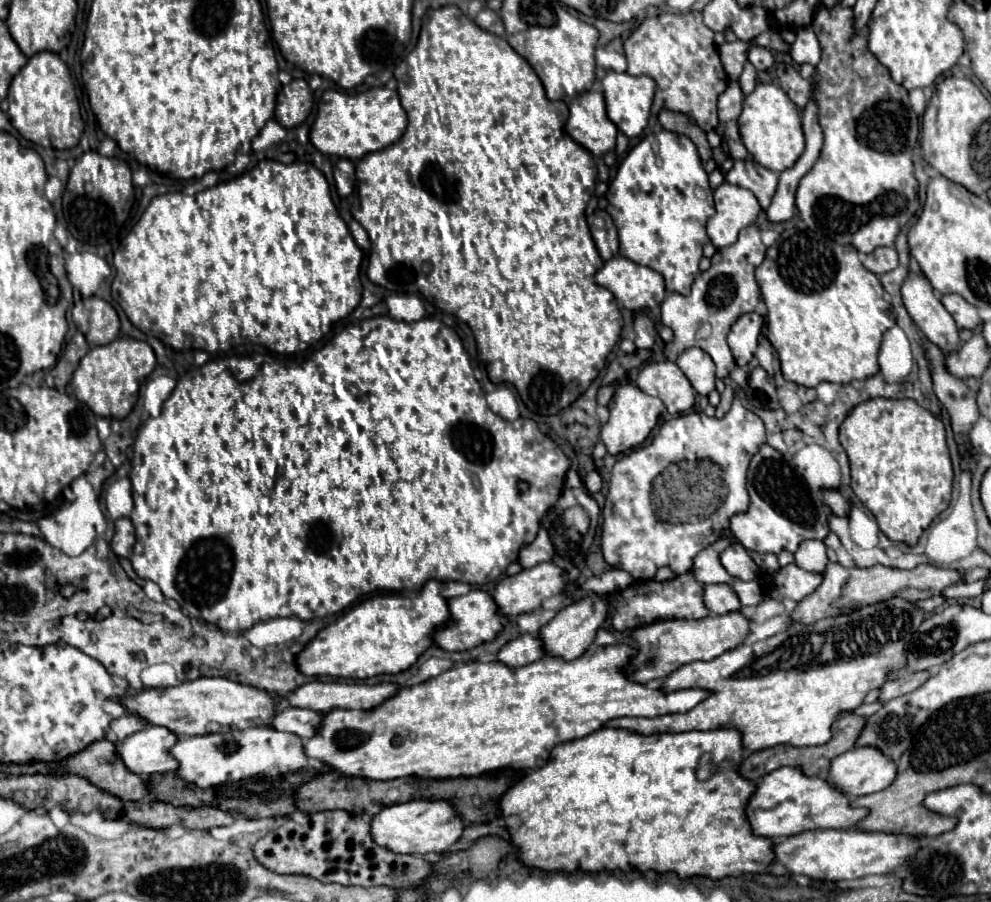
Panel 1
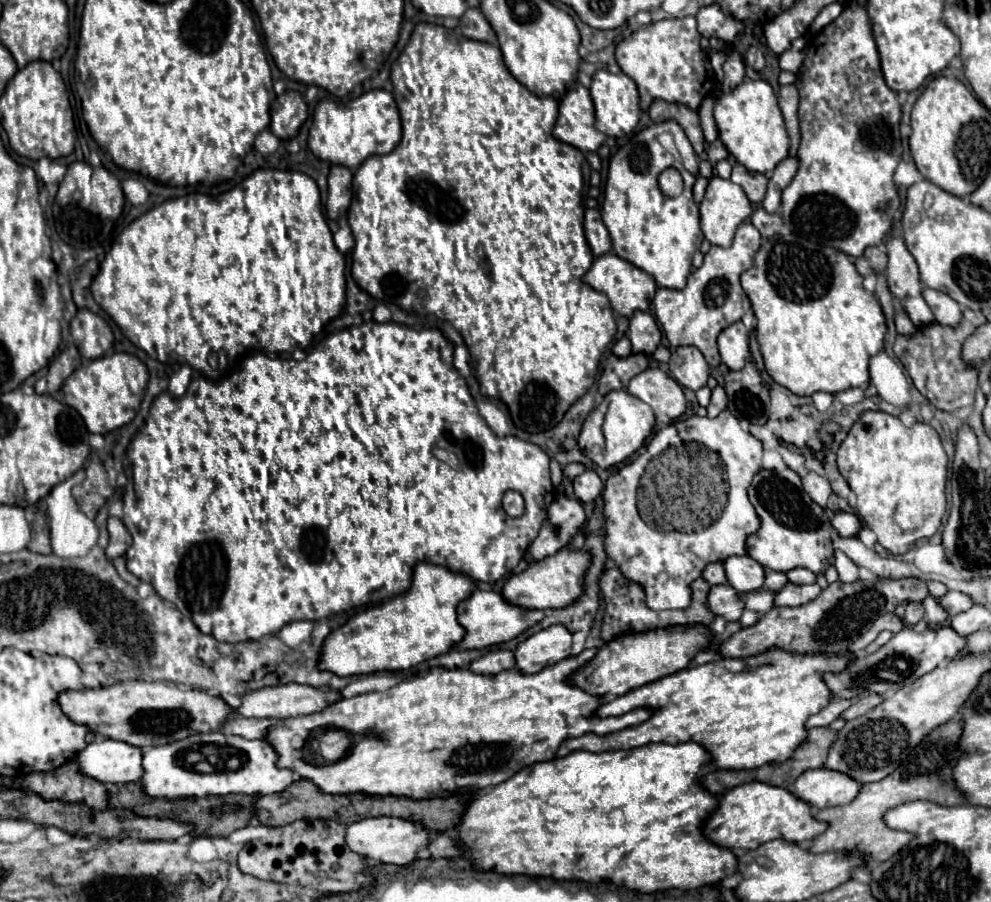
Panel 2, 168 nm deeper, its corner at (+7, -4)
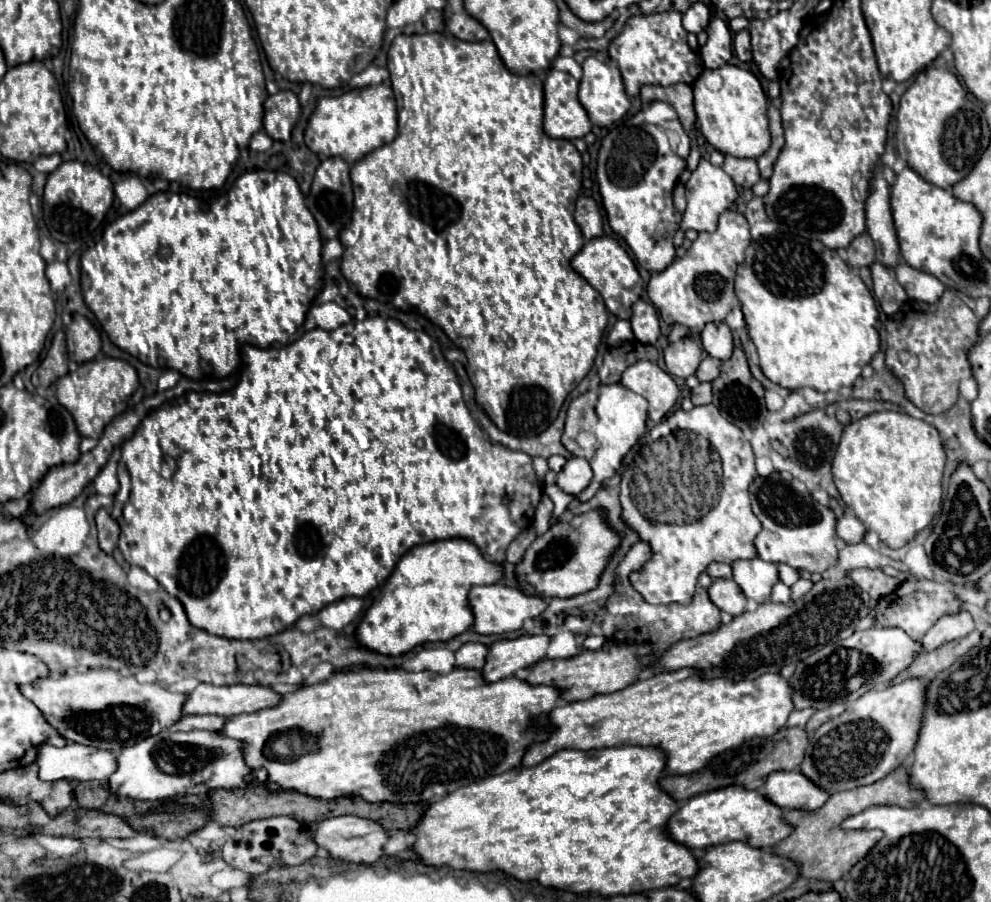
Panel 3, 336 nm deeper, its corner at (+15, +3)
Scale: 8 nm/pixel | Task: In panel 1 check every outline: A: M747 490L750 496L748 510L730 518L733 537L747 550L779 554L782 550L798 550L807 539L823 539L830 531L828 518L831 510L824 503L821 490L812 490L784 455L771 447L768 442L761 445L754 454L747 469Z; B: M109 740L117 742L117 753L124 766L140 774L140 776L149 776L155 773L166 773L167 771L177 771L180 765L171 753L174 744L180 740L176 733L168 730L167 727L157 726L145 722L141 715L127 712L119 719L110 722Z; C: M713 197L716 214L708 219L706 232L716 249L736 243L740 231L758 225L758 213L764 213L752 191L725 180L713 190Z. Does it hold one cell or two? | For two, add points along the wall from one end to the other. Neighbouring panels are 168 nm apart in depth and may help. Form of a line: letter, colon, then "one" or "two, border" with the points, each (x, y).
A: one
B: two, border (149, 724), (133, 732), (117, 742)
C: one

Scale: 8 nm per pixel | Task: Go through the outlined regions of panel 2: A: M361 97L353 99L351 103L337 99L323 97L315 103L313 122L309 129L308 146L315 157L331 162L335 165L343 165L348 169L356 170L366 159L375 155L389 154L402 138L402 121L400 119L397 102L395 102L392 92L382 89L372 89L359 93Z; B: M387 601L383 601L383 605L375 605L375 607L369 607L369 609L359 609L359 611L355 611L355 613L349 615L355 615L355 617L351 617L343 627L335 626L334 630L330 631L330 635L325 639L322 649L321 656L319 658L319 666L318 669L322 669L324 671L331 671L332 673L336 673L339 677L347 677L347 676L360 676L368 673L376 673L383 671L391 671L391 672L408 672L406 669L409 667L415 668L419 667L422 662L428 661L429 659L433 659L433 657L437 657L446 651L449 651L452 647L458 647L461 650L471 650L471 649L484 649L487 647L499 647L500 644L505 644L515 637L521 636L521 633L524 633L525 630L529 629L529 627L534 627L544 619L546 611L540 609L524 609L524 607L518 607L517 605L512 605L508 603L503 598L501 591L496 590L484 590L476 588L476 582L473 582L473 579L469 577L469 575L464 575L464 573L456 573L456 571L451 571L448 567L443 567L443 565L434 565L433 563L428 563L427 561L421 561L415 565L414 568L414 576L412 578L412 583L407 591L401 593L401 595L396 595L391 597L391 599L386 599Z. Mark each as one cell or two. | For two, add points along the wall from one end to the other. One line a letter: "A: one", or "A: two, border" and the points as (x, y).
A: one
B: two, border (476, 589), (457, 606), (457, 621), (465, 632), (457, 646)

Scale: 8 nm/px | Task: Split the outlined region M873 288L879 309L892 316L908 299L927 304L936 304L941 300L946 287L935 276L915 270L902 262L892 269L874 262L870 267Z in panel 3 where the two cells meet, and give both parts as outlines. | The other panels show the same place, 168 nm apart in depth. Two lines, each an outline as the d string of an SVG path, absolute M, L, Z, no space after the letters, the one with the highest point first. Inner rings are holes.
M874 262L870 269L873 280L871 291L876 297L879 309L882 309L888 316L892 316L908 300L907 293L897 282L892 269L887 269L878 262Z
M902 262L893 269L895 278L907 293L908 299L927 304L936 304L941 300L946 287L935 276L915 270Z

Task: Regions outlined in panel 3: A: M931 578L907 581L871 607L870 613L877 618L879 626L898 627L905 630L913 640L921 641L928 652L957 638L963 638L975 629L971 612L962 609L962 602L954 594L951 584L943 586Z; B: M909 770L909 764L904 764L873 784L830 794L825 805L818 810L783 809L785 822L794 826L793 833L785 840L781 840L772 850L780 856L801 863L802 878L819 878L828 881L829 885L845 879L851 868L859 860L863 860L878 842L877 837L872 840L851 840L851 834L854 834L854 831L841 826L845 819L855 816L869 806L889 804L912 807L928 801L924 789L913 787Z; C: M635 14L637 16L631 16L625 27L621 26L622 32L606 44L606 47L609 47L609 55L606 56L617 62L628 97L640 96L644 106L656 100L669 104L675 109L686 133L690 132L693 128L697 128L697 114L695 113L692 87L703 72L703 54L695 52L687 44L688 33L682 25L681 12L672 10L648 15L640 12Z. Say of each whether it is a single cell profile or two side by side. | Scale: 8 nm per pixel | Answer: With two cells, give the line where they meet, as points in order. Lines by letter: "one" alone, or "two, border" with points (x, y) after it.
A: two, border (961, 609), (941, 615), (920, 640)
B: one
C: two, border (692, 86), (681, 82), (668, 86), (647, 84), (639, 90), (639, 95)

